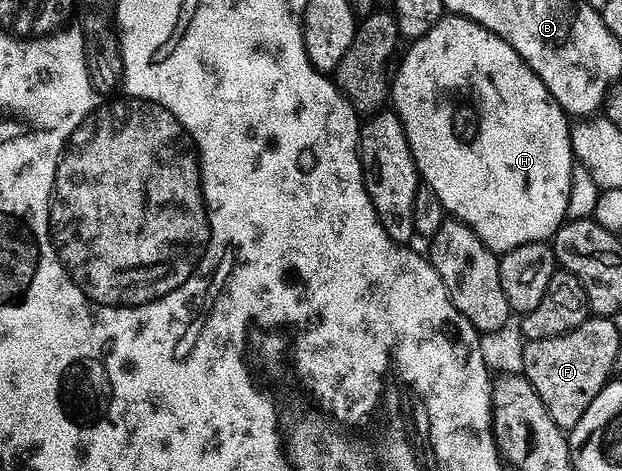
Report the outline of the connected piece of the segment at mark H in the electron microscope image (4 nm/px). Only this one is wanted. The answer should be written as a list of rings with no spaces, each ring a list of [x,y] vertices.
[[[444,16],[423,38],[413,39],[407,46],[410,47],[407,48],[398,71],[395,74],[393,71],[392,74],[392,109],[402,121],[402,127],[406,129],[406,138],[410,141],[410,151],[421,181],[430,186],[432,192],[436,192],[436,196],[440,196],[440,204],[445,208],[447,215],[472,228],[476,237],[490,250],[505,252],[520,244],[553,239],[556,231],[567,221],[570,170],[576,162],[571,151],[572,126],[570,122],[566,123],[566,111],[550,95],[548,88],[544,88],[544,84],[535,76],[532,68],[528,68],[526,61],[503,38],[470,18]]]

